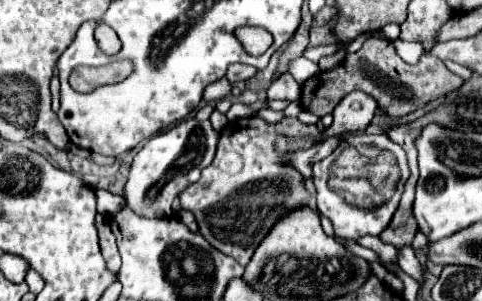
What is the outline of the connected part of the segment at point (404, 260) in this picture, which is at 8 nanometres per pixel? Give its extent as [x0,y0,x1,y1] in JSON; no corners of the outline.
[399,245,425,285]

